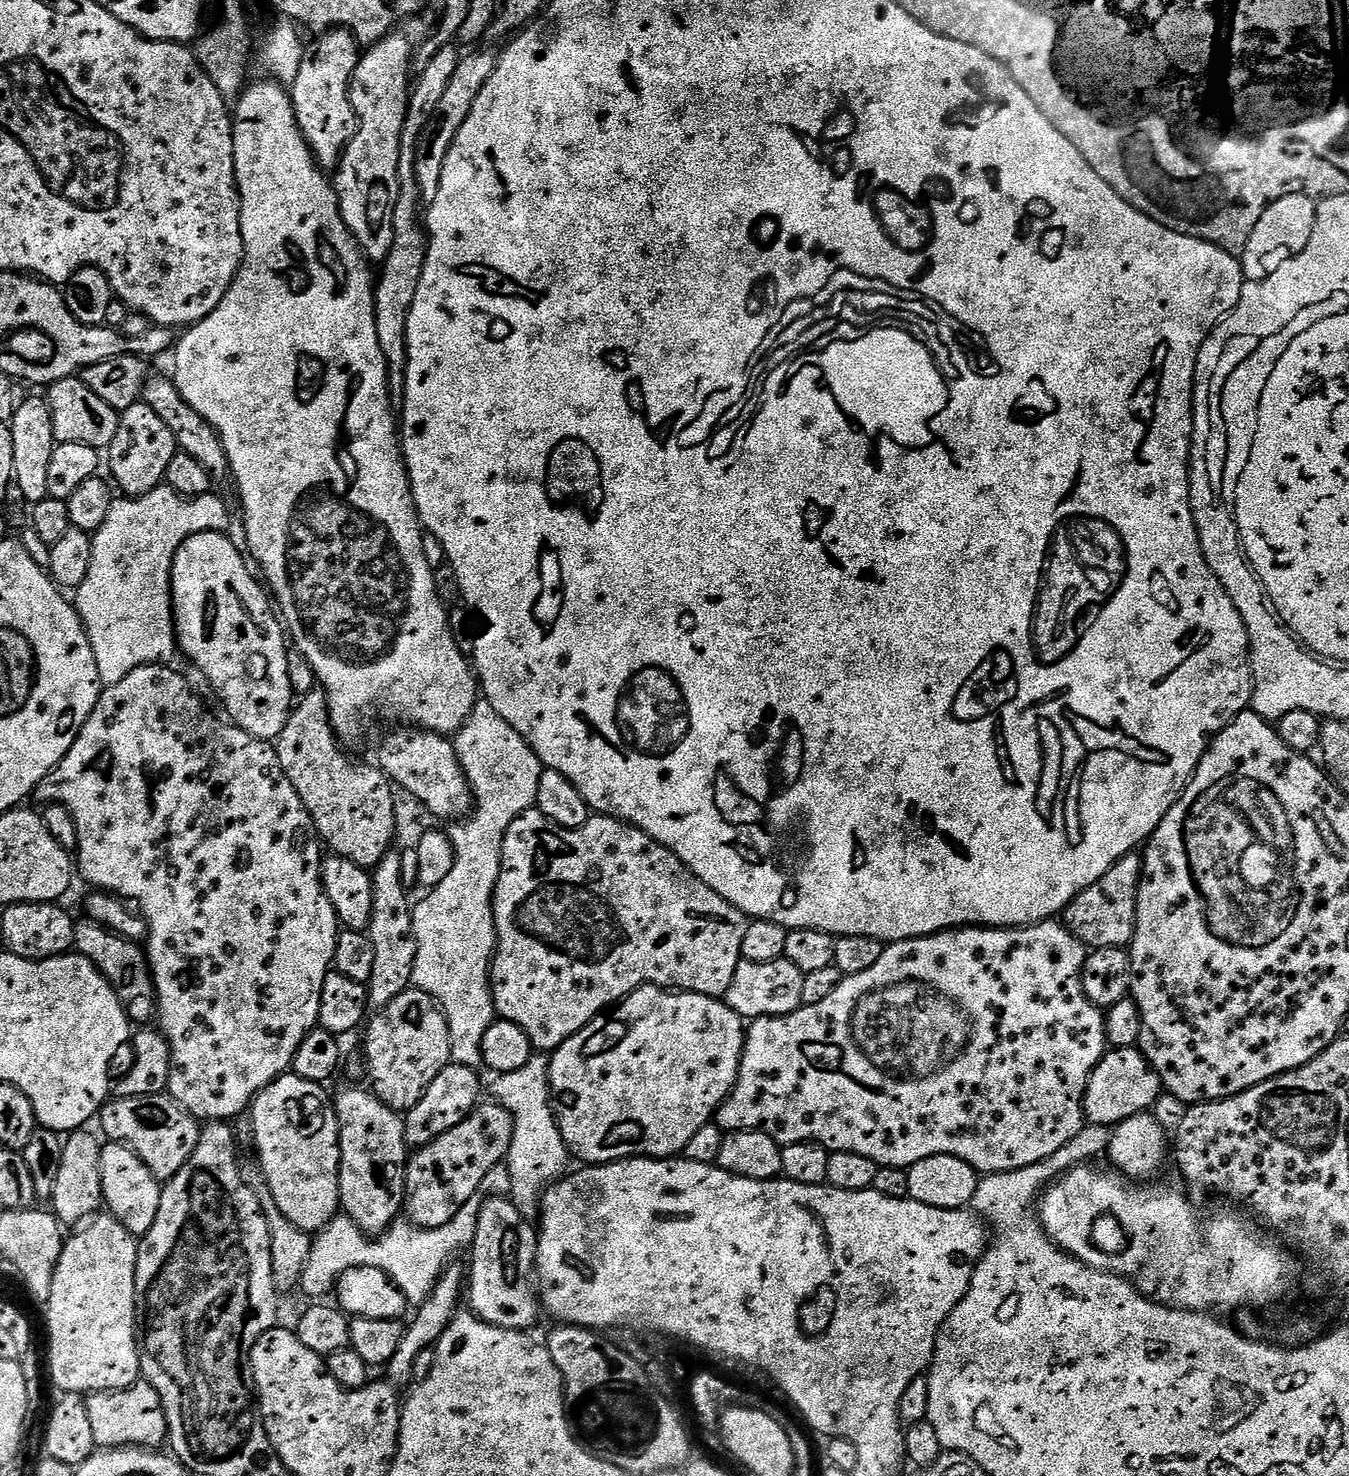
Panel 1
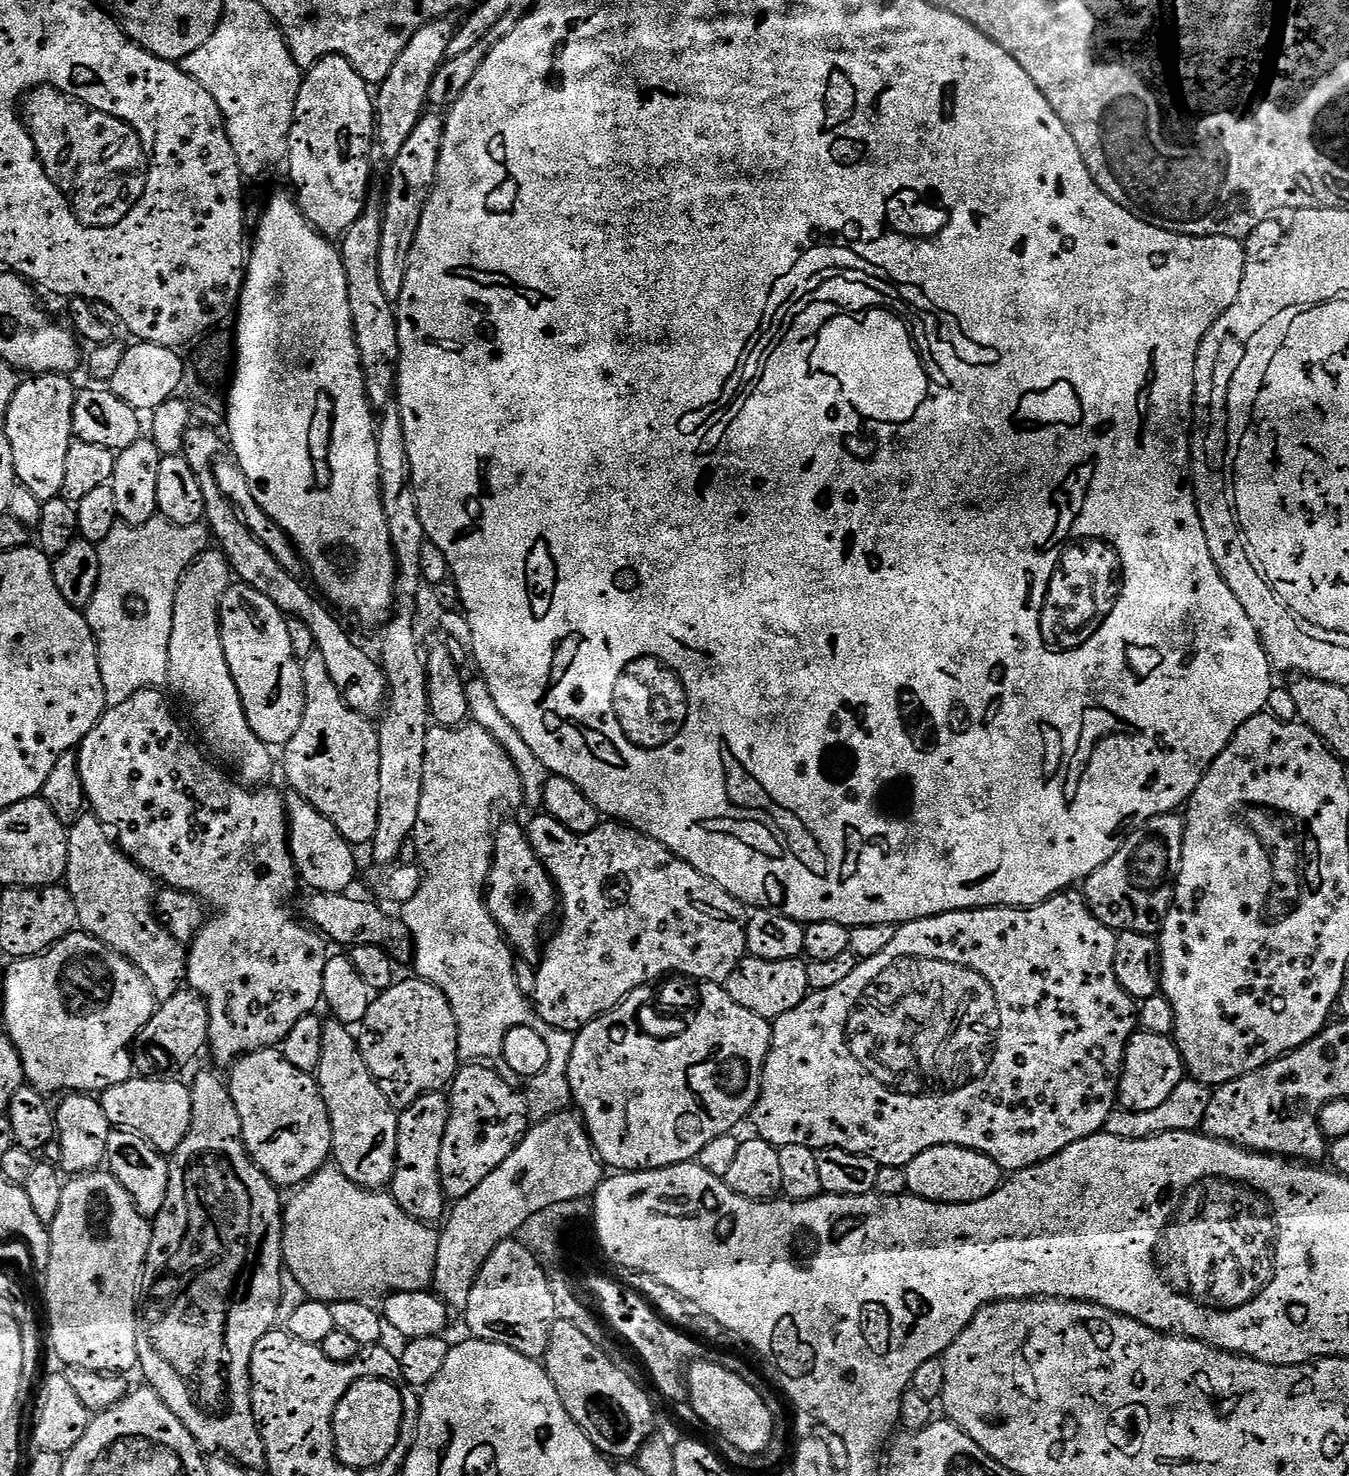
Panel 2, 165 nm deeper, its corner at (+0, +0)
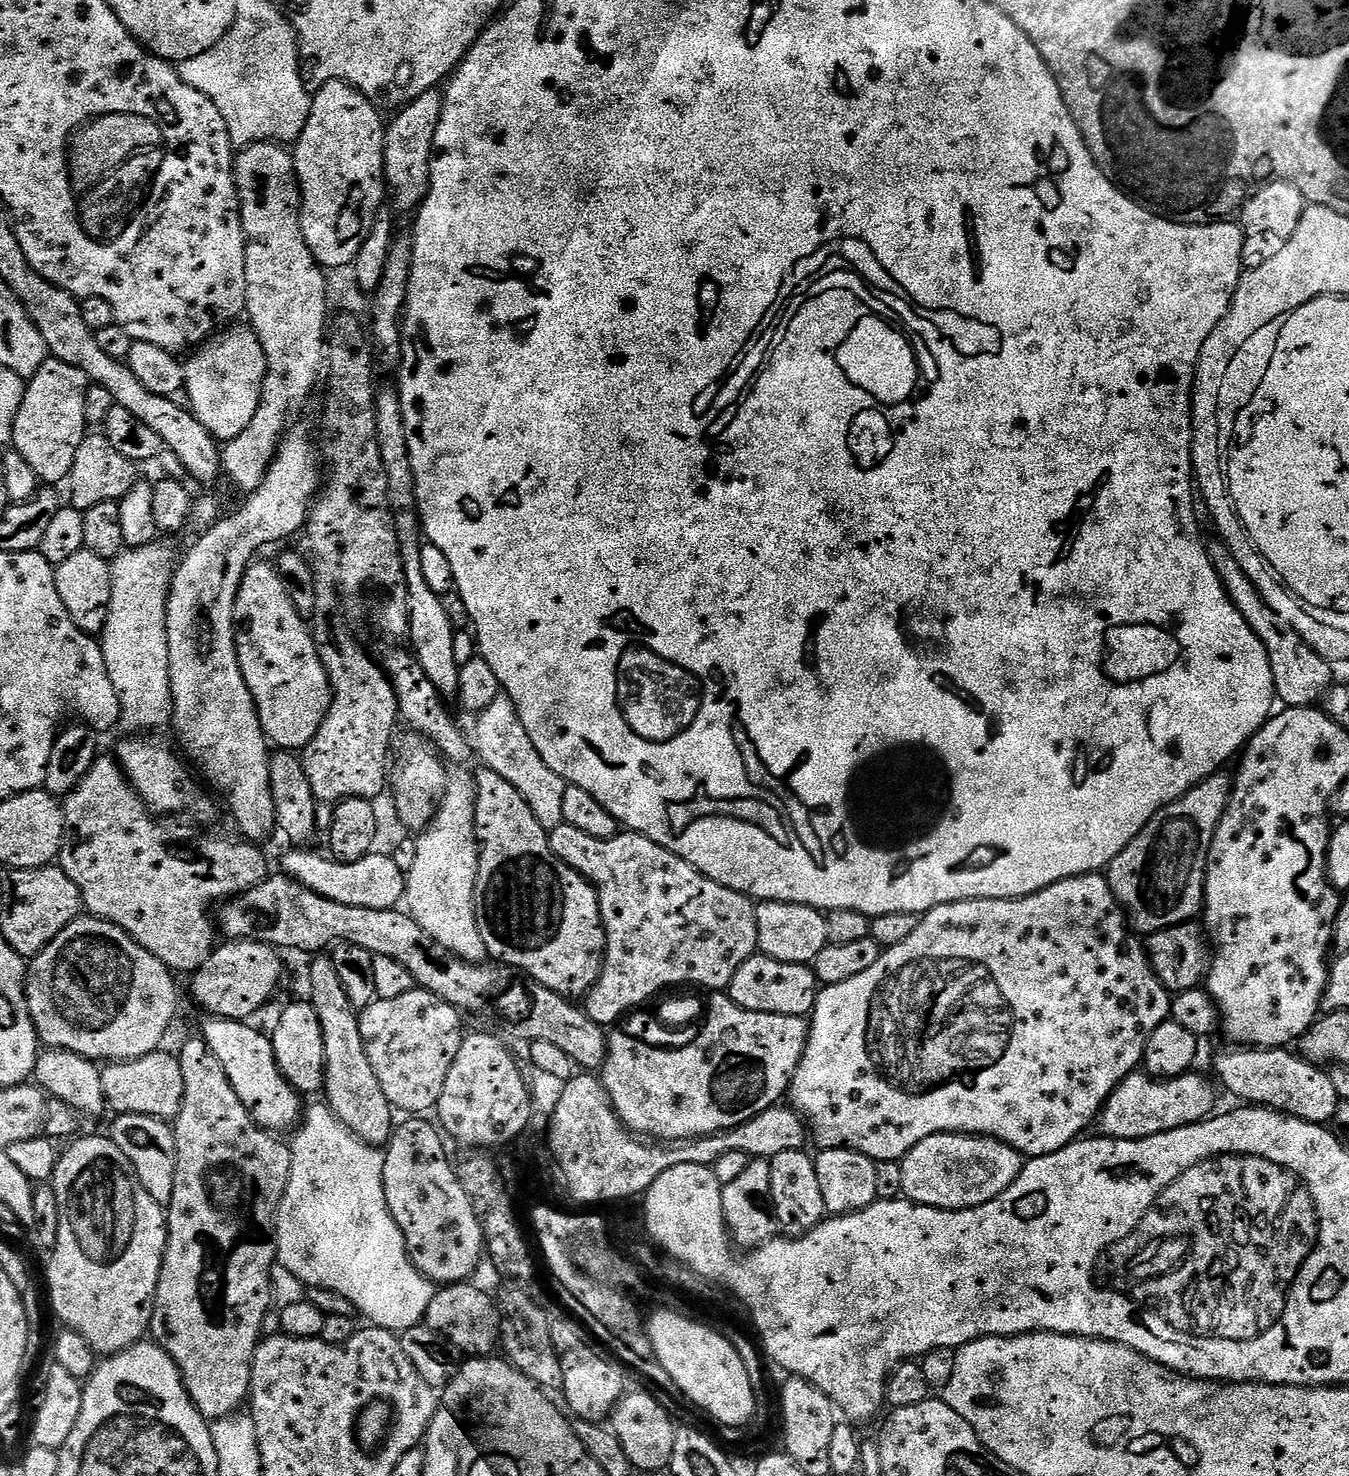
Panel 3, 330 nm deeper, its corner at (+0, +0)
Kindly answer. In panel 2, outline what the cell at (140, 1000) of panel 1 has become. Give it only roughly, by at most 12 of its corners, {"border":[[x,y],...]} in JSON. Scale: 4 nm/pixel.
{"border":[[95,814],[68,828],[79,927],[122,954],[157,1001],[189,949],[156,915],[157,881]]}

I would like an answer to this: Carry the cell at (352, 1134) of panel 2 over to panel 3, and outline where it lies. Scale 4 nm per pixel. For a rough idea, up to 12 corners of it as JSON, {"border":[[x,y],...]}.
{"border":[[331,955],[308,968],[322,1022],[323,1095],[367,1144],[394,1109],[366,1058],[357,1009]]}

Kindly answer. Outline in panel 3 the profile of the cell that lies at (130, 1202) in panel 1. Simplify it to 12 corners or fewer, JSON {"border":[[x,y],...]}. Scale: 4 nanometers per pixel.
{"border":[[120,1114],[110,1139],[162,1206],[174,1194],[176,1134],[167,1120]]}

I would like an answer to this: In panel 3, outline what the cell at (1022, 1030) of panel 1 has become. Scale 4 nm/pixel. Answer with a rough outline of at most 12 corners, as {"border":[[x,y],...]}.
{"border":[[1107,875],[817,991],[821,1149],[1049,1156],[1172,996]]}

